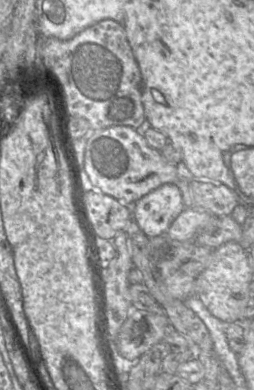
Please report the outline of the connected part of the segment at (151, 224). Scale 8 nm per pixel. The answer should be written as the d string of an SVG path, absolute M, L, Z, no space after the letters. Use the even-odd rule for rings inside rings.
M171 183L151 191L135 204L125 204L140 229L149 237L165 234L185 209L180 189Z

